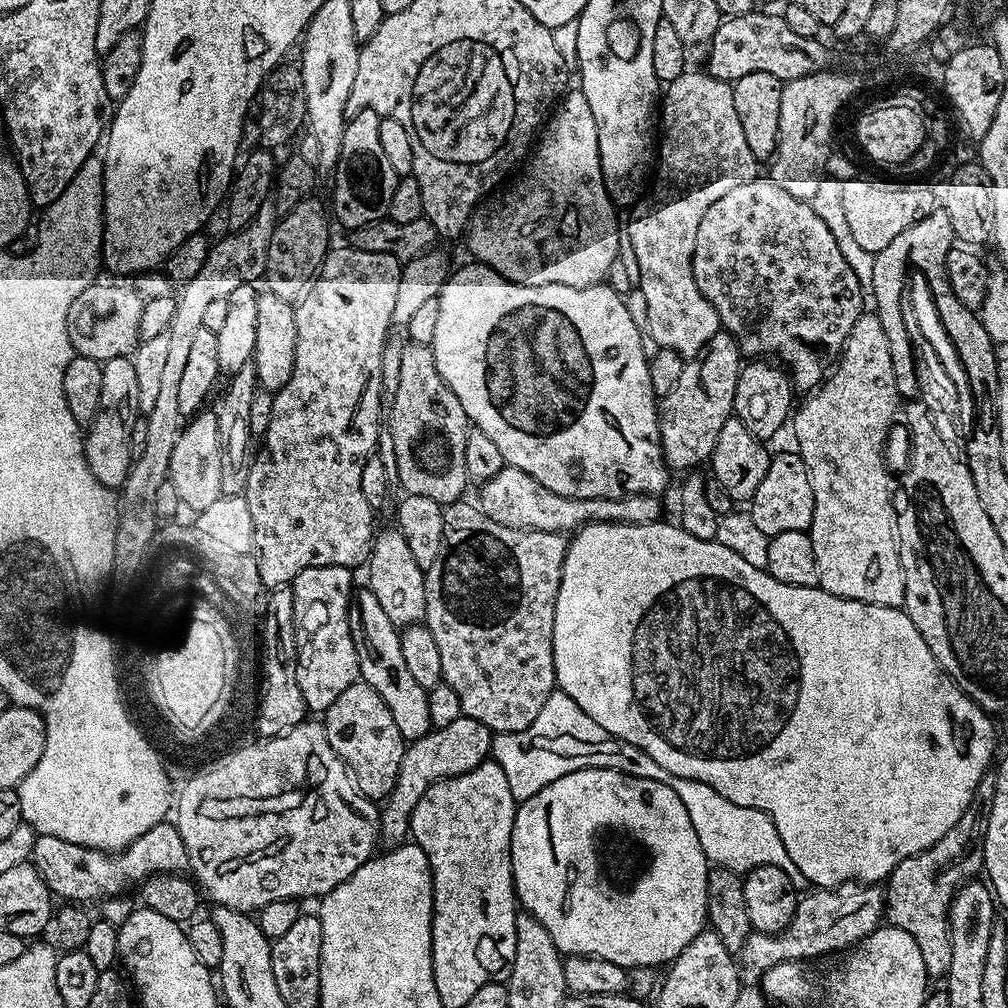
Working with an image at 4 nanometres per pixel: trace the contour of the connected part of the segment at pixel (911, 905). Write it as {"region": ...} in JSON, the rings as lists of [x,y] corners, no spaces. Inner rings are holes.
{"region":[[[989,770],[985,772],[984,777],[978,782],[974,798],[970,806],[964,811],[962,818],[942,834],[941,840],[934,846],[898,862],[898,866],[891,872],[886,881],[884,893],[884,915],[887,923],[899,930],[906,930],[910,937],[914,938],[918,944],[918,949],[922,952],[922,959],[925,963],[925,970],[929,977],[940,978],[947,977],[950,970],[950,958],[952,957],[952,935],[948,925],[948,911],[952,905],[952,900],[956,896],[956,890],[961,884],[973,879],[983,869],[984,866],[984,839],[988,829],[988,815],[994,802],[994,790],[996,789],[996,773]],[[958,836],[961,841],[952,846],[946,846],[951,839]]]}

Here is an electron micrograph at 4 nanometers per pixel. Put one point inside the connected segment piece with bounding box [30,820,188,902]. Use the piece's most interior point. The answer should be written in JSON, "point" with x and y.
{"point":[76,873]}

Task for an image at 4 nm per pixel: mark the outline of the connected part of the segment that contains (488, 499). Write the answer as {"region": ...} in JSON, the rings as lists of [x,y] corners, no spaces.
{"region":[[[505,466],[482,485],[479,485],[480,500],[478,507],[490,518],[490,522],[498,522],[498,526],[523,528],[529,532],[558,532],[572,534],[585,524],[654,524],[661,519],[660,496],[624,496],[620,500],[610,498],[566,498],[562,494],[554,494],[554,490],[546,490],[542,482],[530,478],[526,470]]]}

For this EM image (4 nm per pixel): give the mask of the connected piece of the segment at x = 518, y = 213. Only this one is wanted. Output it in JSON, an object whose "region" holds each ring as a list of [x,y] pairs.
{"region":[[[579,90],[569,91],[555,105],[554,111],[547,117],[539,133],[538,143],[530,156],[531,160],[532,165],[529,166],[528,173],[517,182],[516,188],[510,189],[505,196],[497,195],[492,198],[497,200],[489,199],[473,211],[466,229],[469,250],[476,255],[473,257],[479,263],[492,268],[497,274],[515,284],[557,284],[581,288],[601,283],[607,277],[604,275],[611,270],[612,263],[613,266],[617,263],[622,228],[621,225],[620,228],[616,225],[618,212],[612,199],[608,197],[602,178],[598,126],[594,122],[594,114],[590,114],[590,102],[586,102]]]}

